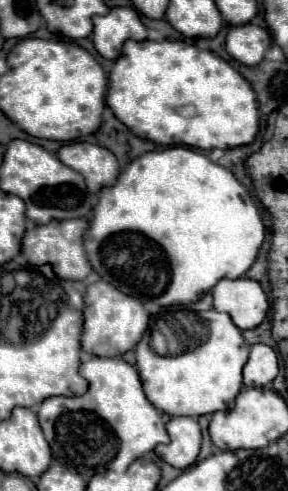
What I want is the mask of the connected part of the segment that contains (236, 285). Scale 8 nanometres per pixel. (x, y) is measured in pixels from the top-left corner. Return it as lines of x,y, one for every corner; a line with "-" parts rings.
251,278
221,280
213,290
213,308
227,312
241,330
257,328
267,316
269,302
259,282

